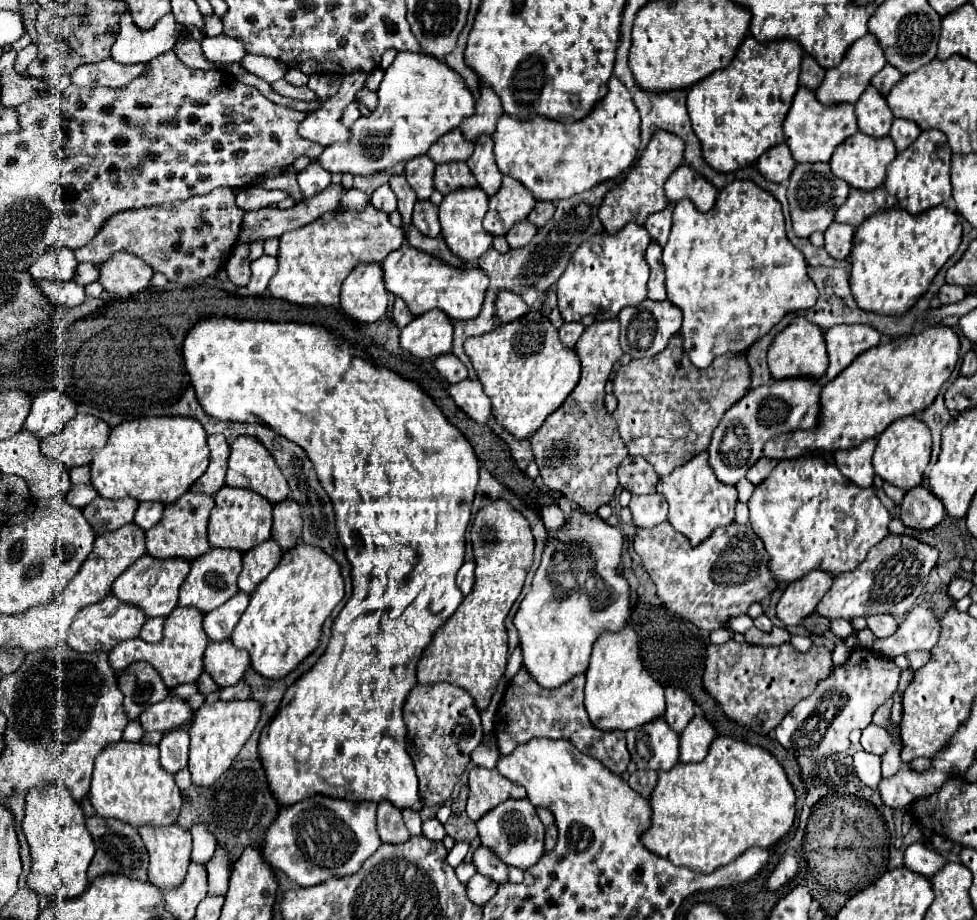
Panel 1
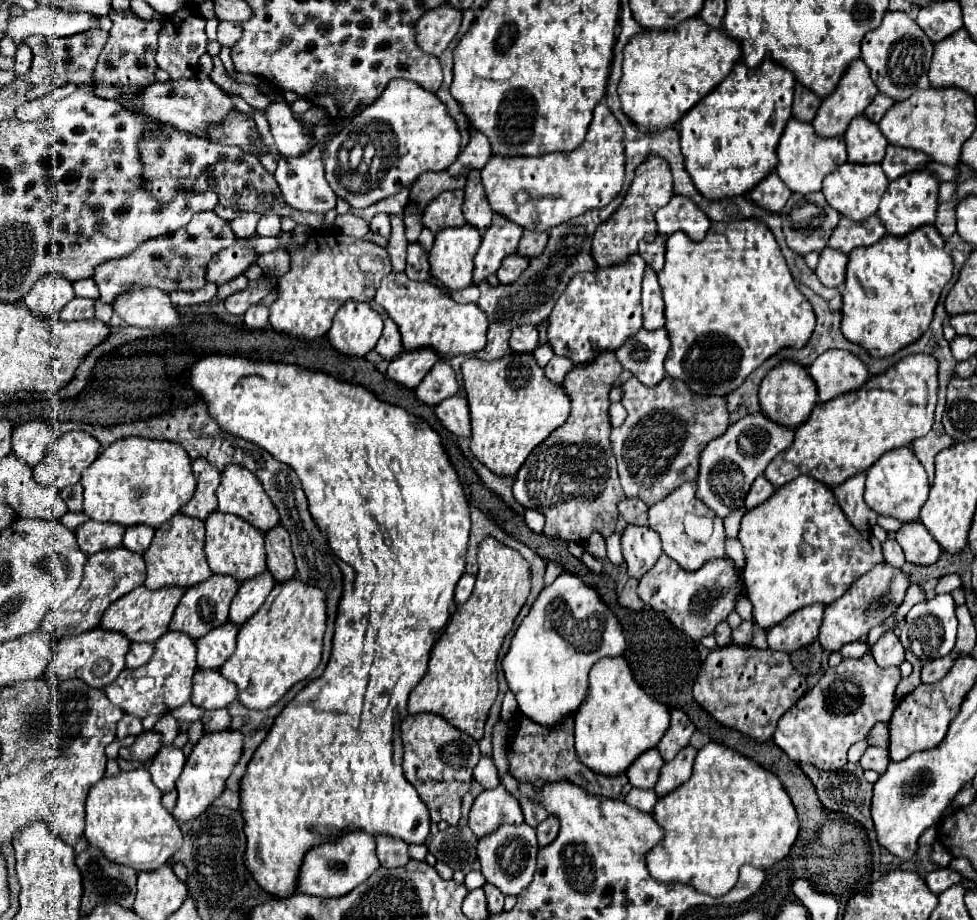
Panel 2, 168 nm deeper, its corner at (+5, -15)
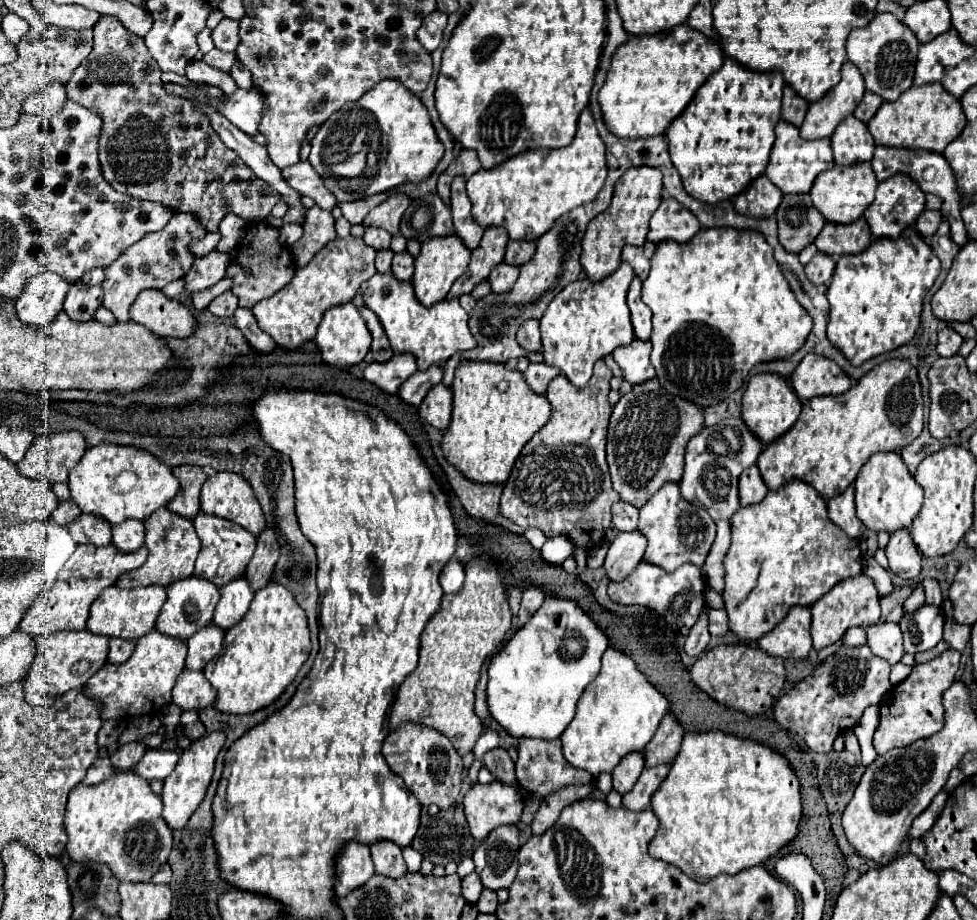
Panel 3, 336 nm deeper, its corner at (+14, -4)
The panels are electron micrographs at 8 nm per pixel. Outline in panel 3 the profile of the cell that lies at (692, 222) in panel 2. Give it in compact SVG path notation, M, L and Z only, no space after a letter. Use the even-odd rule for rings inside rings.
M666 197L650 219L648 241L660 243L674 239L678 243L686 243L698 233L698 229L700 225L694 213L690 213L690 209L686 209L684 205L678 205L678 201L674 201L672 197Z

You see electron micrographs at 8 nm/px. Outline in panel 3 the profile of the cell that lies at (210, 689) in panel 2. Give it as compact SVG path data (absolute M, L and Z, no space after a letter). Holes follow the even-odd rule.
M184 669L172 691L172 701L182 709L204 709L214 703L214 687L202 677L202 671Z

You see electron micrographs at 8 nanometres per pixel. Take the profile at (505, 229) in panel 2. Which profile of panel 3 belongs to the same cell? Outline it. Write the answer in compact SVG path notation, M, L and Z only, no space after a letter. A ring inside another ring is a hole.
M484 229L484 237L478 245L478 249L472 249L472 259L462 277L452 285L448 297L460 297L462 293L470 293L476 283L486 279L494 265L498 265L504 259L506 243L510 237L506 237L504 229Z

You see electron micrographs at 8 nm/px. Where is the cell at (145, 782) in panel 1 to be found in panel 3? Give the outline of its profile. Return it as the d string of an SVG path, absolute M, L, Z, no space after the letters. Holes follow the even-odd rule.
M134 771L114 773L110 779L98 785L78 783L70 791L64 825L68 833L68 843L66 843L68 855L74 861L92 859L108 863L120 881L150 881L152 875L158 871L158 867L164 861L168 861L172 849L172 829L166 827L166 821L162 821L162 799L154 795L150 783L144 777L138 777L138 773Z

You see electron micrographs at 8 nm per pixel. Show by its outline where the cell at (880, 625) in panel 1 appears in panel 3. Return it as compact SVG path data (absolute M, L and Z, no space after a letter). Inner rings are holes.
M878 621L866 629L868 633L868 647L874 655L886 659L890 665L896 665L904 655L902 647L902 631L898 623Z

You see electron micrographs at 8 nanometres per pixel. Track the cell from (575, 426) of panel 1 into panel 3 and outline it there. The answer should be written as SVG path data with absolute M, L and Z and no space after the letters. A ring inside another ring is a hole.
M598 361L594 365L592 379L582 389L570 385L570 381L566 381L566 377L562 375L550 381L546 397L552 405L552 417L524 445L522 453L518 455L518 461L514 463L514 469L504 485L502 499L500 499L500 511L504 517L512 519L524 529L538 527L548 537L566 535L572 539L574 547L584 547L584 549L592 549L604 537L604 533L610 529L610 507L614 501L620 499L612 487L608 465L606 465L606 453L604 453L608 417L612 413L612 407L608 403L610 379L612 379L612 371L604 361Z

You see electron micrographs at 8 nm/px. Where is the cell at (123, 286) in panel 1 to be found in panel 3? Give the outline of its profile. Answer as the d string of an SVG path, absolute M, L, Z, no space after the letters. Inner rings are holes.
M144 289L134 305L130 307L130 319L134 323L140 323L144 325L146 329L150 329L152 333L160 335L160 337L188 337L196 325L192 313L186 309L186 305L182 305L180 301L176 299L168 299L160 289Z

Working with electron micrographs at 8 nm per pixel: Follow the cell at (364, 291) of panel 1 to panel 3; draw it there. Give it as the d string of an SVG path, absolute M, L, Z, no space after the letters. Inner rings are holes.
M342 303L342 305L330 307L324 313L322 323L318 327L318 335L314 341L318 345L318 351L322 353L324 363L338 365L338 367L350 367L364 359L364 355L370 349L372 337L370 337L370 331L366 329L366 321L362 321L358 307L354 303Z

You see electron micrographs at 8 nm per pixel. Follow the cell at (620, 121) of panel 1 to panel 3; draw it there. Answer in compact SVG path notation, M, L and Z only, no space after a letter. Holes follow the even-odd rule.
M586 107L578 119L574 141L552 151L526 151L494 169L480 169L468 183L468 197L474 207L474 219L482 227L502 225L510 239L536 241L552 223L578 205L594 201L608 177L606 145L598 135L594 117Z

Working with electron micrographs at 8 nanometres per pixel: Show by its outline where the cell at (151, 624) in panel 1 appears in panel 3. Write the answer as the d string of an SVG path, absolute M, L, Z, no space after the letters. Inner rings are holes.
M110 639L108 661L110 661L110 663L124 663L124 661L132 655L134 647L136 647L134 641L126 641L126 639Z

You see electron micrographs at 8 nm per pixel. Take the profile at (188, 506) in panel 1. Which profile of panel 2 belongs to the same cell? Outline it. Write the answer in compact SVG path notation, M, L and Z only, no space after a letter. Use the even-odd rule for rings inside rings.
M175 514L171 520L167 520L167 524L159 526L151 546L143 554L145 564L147 564L145 588L149 590L159 590L167 586L189 588L189 586L209 580L213 572L205 560L203 546L205 546L205 524L185 514Z

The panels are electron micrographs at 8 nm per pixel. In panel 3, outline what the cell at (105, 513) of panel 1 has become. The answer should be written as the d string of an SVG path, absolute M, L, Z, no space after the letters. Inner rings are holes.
M80 515L68 525L68 531L76 543L88 545L110 545L112 543L112 525L106 525L102 517L94 515Z

